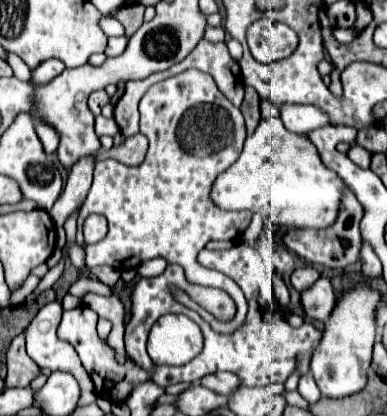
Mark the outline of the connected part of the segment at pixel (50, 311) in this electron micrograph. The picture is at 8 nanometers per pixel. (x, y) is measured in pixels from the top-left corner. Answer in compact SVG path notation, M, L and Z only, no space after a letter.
M58 300L46 304L32 324L26 330L26 352L40 366L50 370L68 370L78 378L84 386L84 392L92 390L92 382L84 368L80 366L80 358L70 342L60 340L56 330L62 318L62 304Z

